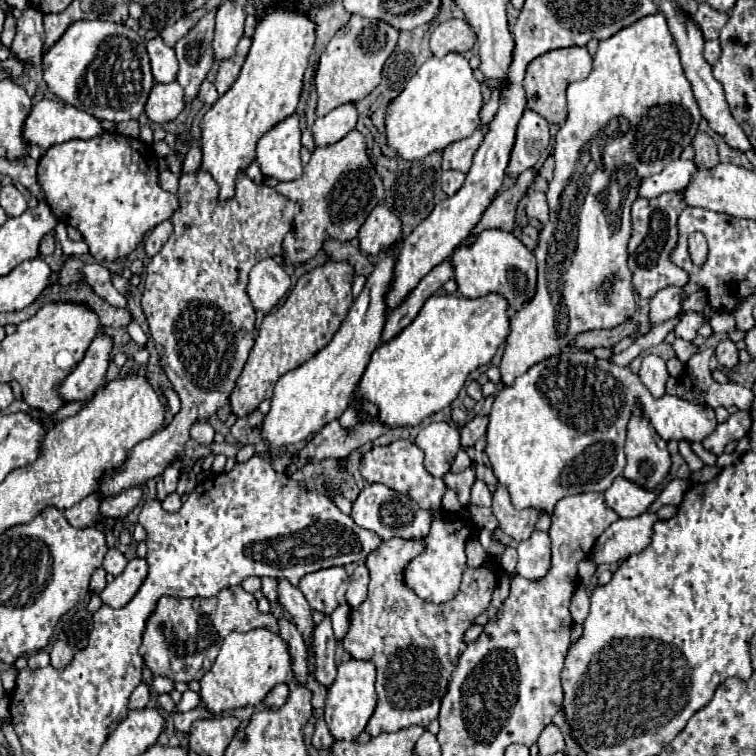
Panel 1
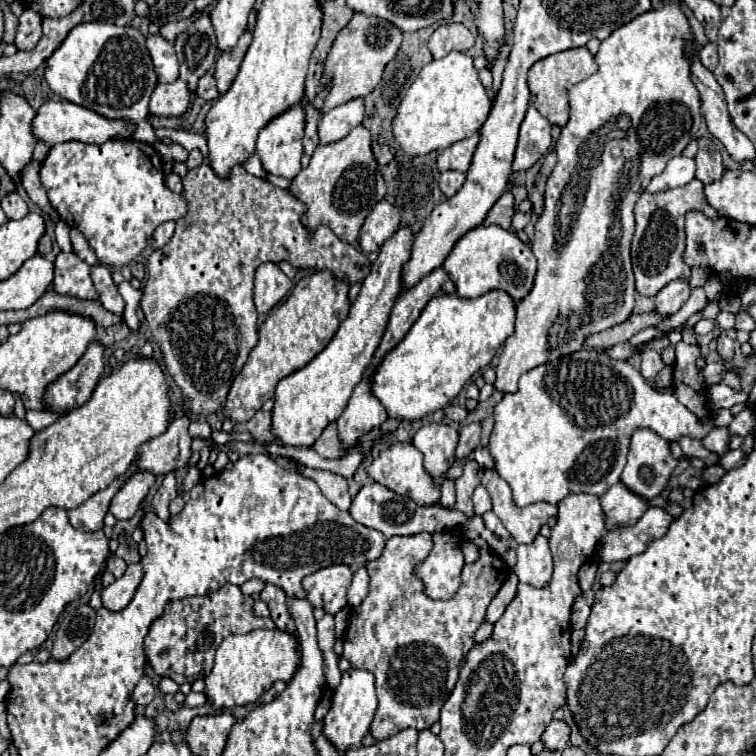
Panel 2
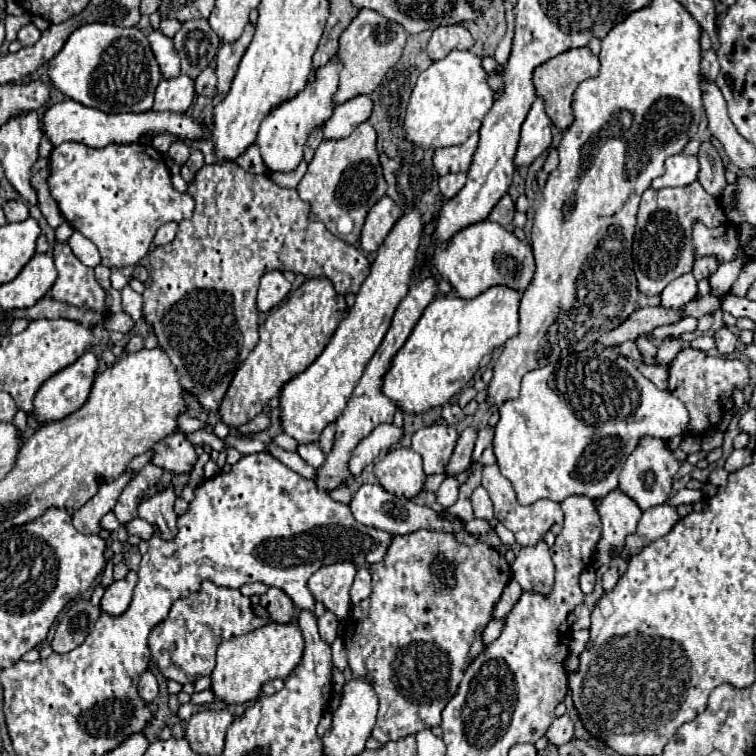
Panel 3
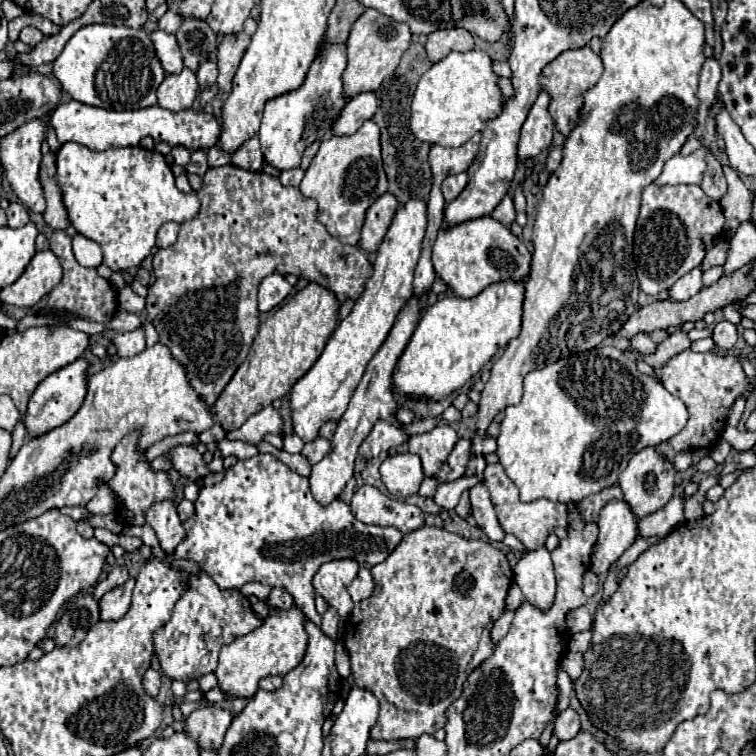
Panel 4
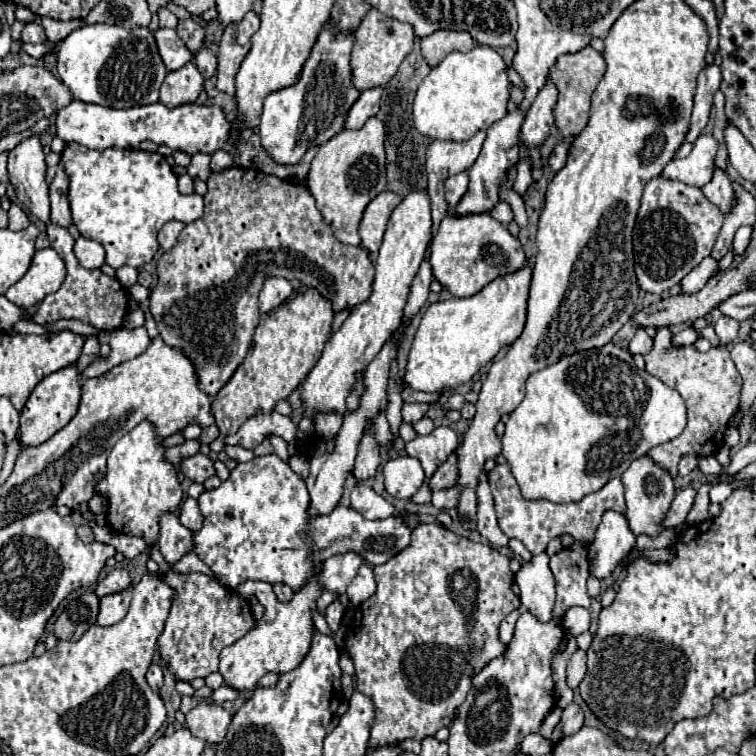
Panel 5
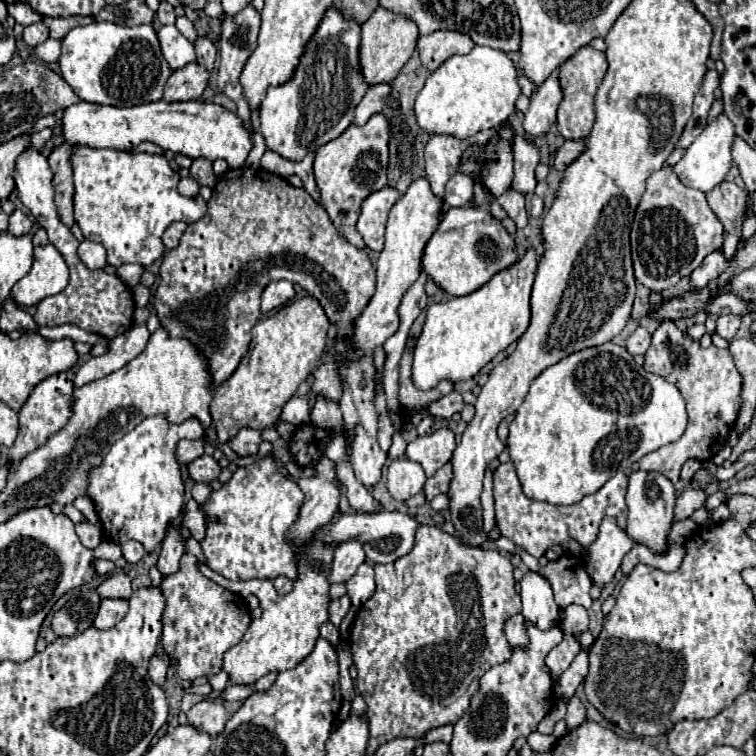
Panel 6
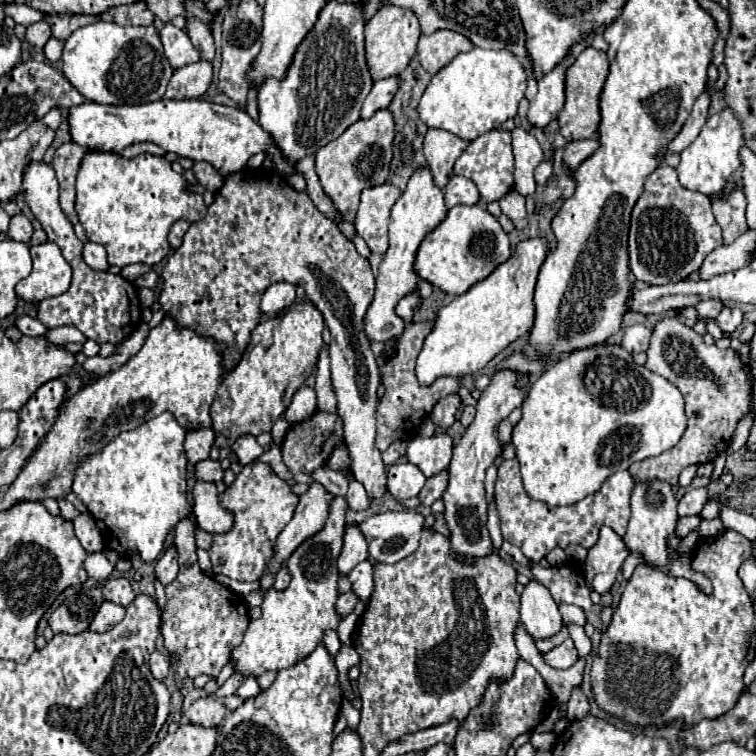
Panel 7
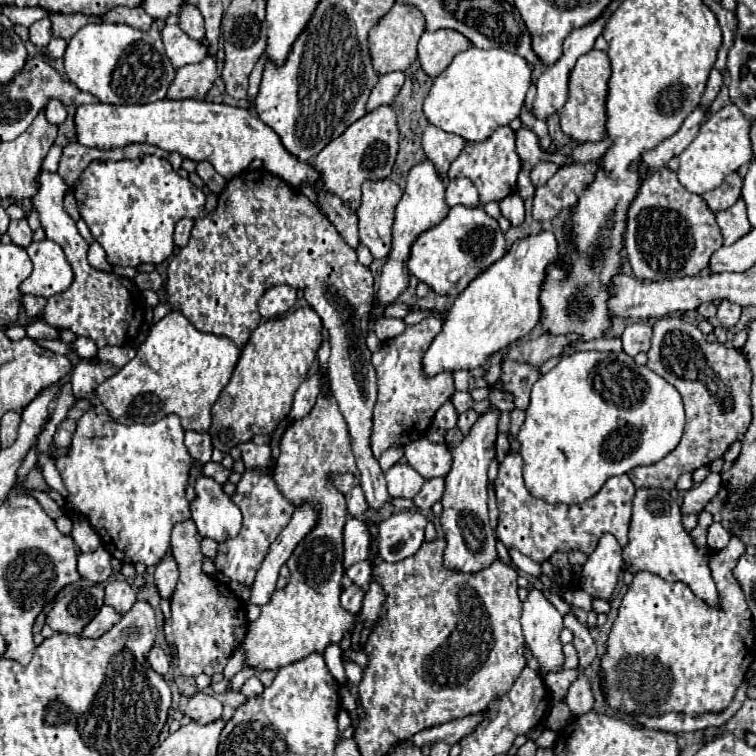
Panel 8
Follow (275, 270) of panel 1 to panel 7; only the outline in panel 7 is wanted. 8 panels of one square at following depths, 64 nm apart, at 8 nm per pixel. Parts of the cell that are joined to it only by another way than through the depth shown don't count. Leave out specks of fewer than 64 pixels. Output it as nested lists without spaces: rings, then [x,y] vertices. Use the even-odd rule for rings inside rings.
[[[288,282],[270,284],[262,296],[262,312],[264,314],[278,314],[288,308],[296,298],[294,286]]]

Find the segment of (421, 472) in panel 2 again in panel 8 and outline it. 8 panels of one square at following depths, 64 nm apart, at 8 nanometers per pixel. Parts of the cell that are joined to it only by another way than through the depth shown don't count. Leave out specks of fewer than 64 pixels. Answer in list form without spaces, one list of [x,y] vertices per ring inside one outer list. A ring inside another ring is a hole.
[[[398,462],[386,472],[386,482],[392,498],[414,498],[426,480],[410,464]]]

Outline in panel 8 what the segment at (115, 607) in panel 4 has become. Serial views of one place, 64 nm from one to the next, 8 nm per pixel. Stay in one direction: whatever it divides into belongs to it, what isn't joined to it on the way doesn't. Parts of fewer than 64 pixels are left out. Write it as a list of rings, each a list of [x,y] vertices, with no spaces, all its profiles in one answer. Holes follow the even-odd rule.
[[[102,606],[100,612],[96,614],[96,618],[82,630],[82,636],[88,636],[88,638],[102,636],[102,634],[108,632],[120,618],[122,618],[120,612],[116,612],[112,606]]]

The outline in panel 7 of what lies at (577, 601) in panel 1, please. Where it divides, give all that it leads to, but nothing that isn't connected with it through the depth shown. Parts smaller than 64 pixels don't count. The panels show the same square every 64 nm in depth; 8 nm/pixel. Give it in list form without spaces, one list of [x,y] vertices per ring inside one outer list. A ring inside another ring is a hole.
[[[562,604],[560,606],[560,614],[564,618],[564,626],[568,624],[576,624],[576,626],[584,626],[586,624],[586,612],[578,606],[566,606]]]

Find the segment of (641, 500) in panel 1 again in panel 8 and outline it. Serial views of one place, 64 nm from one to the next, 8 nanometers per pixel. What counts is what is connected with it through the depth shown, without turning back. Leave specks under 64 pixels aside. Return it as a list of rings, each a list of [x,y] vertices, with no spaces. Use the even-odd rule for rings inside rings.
[[[602,534],[596,550],[588,556],[582,566],[580,586],[590,592],[590,596],[598,596],[608,600],[622,570],[622,546],[612,534]]]

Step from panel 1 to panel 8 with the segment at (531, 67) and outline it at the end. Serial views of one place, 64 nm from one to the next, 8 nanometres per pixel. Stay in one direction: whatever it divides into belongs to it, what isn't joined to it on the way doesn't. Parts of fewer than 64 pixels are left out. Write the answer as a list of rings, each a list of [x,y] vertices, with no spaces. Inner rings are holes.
[[[590,50],[578,58],[576,66],[570,72],[568,102],[564,104],[564,108],[560,112],[560,128],[568,138],[572,138],[576,142],[586,142],[586,140],[598,142],[598,140],[606,138],[604,100],[606,100],[606,90],[608,90],[608,78],[610,78],[610,60],[608,60],[606,52]]]

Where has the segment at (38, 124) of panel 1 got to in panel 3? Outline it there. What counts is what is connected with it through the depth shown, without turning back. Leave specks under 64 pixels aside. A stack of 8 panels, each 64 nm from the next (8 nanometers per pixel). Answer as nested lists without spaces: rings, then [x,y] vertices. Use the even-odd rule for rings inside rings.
[[[74,100],[58,102],[58,104],[50,106],[42,116],[42,132],[50,138],[50,142],[54,146],[58,146],[62,142],[80,142],[90,148],[104,148],[114,142],[116,144],[130,144],[130,142],[138,142],[138,138],[144,132],[152,132],[152,134],[166,132],[166,134],[180,138],[180,140],[194,140],[194,138],[202,138],[204,130],[206,130],[204,124],[200,124],[194,118],[184,116],[184,114],[154,112],[154,110],[144,112],[144,114],[106,114],[96,108],[86,108]]]

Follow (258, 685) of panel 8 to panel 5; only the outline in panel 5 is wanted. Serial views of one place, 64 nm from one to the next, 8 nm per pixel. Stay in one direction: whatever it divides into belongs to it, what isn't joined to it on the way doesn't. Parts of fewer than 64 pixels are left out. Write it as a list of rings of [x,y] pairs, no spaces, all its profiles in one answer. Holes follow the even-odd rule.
[[[226,684],[224,686],[220,686],[220,688],[216,688],[214,692],[212,692],[212,700],[216,702],[216,704],[222,704],[224,700],[236,700],[240,696],[240,692],[236,692],[234,688],[228,688]]]

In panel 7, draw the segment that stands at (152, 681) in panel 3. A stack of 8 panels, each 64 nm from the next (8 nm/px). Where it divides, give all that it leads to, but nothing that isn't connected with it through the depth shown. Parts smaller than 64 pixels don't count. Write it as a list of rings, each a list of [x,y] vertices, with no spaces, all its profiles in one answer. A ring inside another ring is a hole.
[[[154,652],[154,654],[150,656],[150,672],[152,672],[154,678],[160,680],[160,682],[166,678],[166,674],[168,674],[168,662],[166,662],[166,658],[164,658],[160,652]]]

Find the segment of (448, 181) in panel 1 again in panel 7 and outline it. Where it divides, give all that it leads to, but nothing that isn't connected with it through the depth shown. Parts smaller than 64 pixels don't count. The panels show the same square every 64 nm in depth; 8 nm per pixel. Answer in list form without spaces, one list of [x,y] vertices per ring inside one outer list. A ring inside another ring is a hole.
[[[452,176],[444,188],[444,200],[446,200],[448,208],[458,206],[458,204],[472,206],[472,204],[478,204],[480,194],[472,180],[468,180],[464,176]]]

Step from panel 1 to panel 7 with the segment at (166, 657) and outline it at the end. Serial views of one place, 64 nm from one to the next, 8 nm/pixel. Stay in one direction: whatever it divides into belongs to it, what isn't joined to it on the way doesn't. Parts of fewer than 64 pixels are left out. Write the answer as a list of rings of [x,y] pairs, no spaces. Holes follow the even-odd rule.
[[[190,518],[176,524],[174,544],[180,556],[180,572],[176,580],[166,586],[166,606],[162,608],[160,626],[164,646],[178,660],[176,672],[180,678],[196,678],[200,674],[216,678],[222,666],[228,664],[232,648],[242,642],[242,636],[250,624],[248,610],[238,610],[242,598],[200,570],[196,558],[194,524]]]

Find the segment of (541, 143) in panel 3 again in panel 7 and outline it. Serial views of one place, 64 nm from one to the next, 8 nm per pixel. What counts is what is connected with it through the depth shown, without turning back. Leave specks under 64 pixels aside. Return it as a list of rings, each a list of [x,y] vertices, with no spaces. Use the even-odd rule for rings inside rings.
[[[584,42],[576,44],[570,52],[570,56],[564,58],[552,72],[548,72],[540,82],[538,82],[538,94],[530,102],[528,110],[528,124],[534,128],[546,128],[560,112],[564,106],[564,72],[566,68],[574,62],[574,58],[584,50]]]

